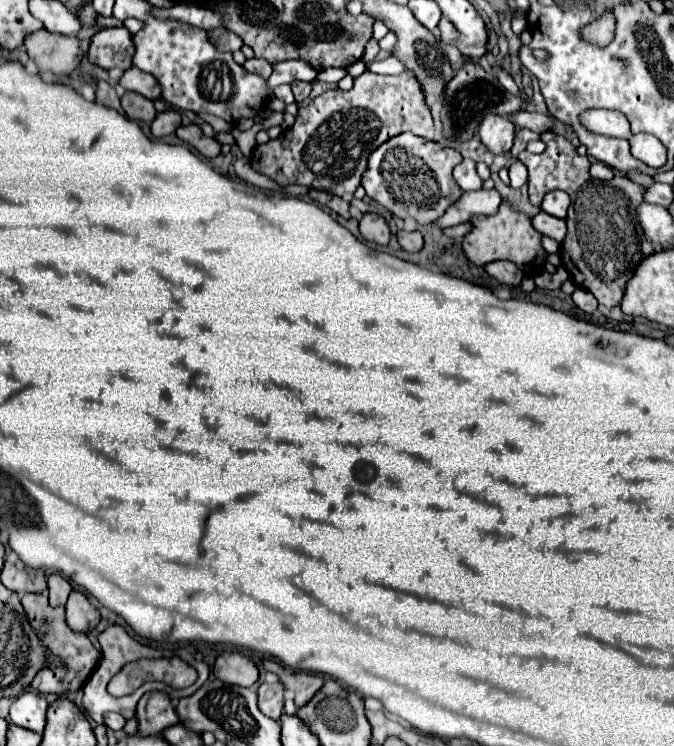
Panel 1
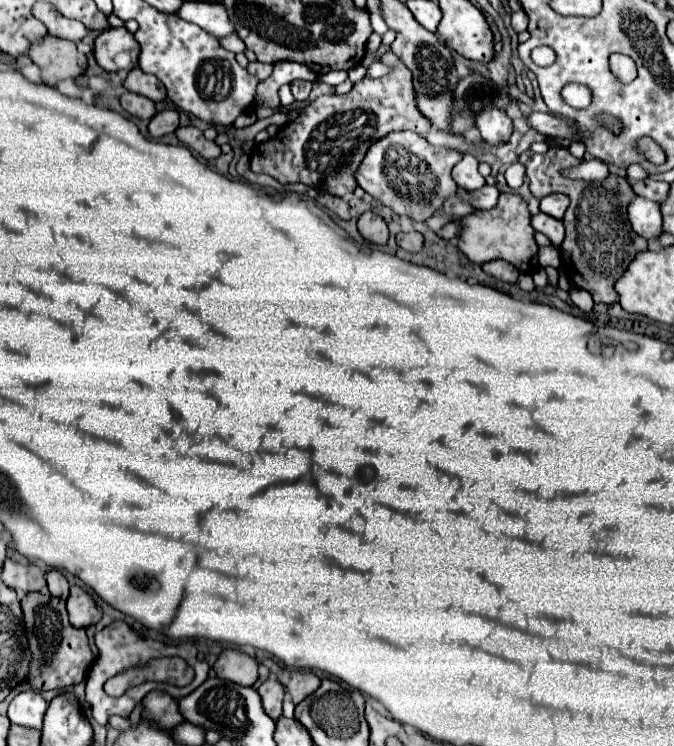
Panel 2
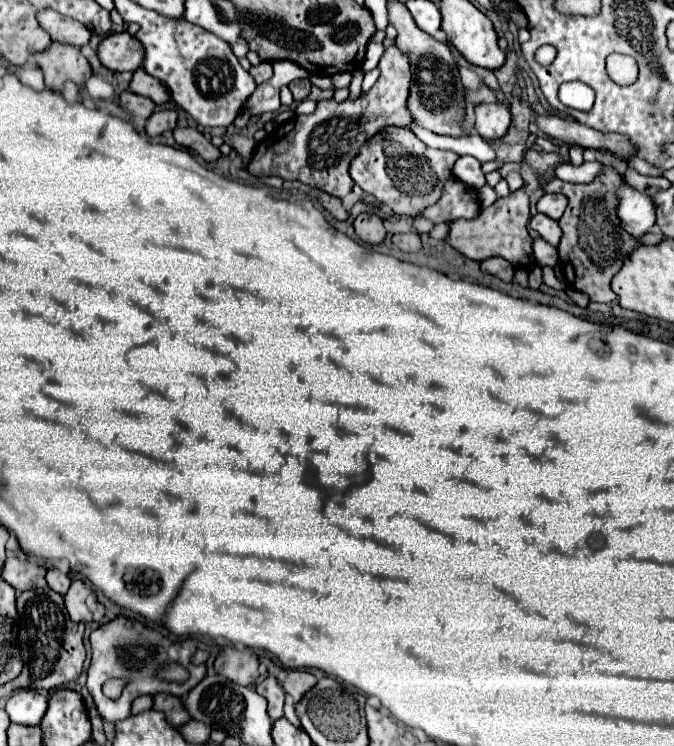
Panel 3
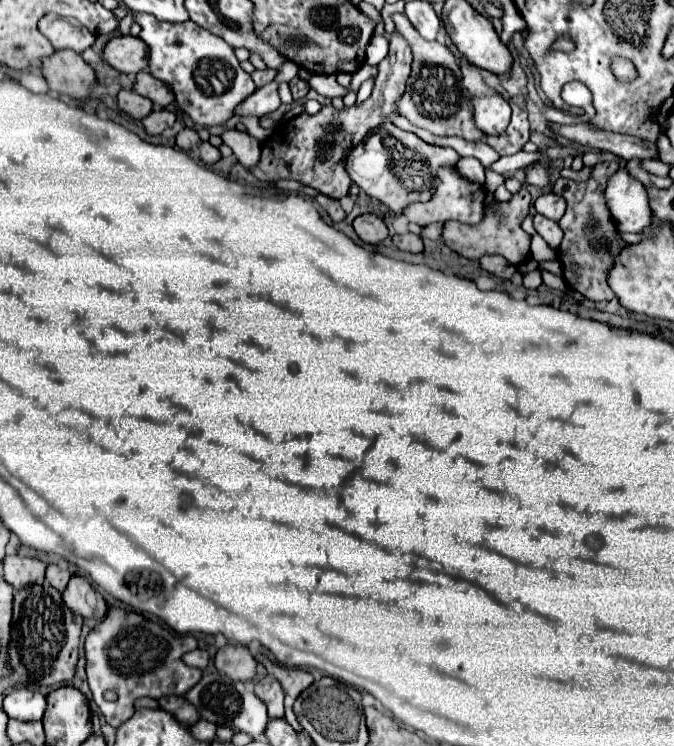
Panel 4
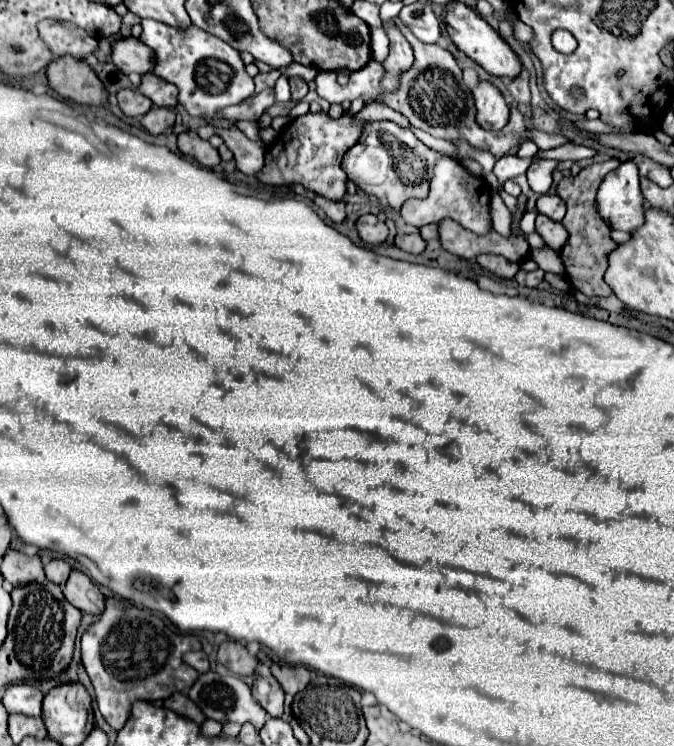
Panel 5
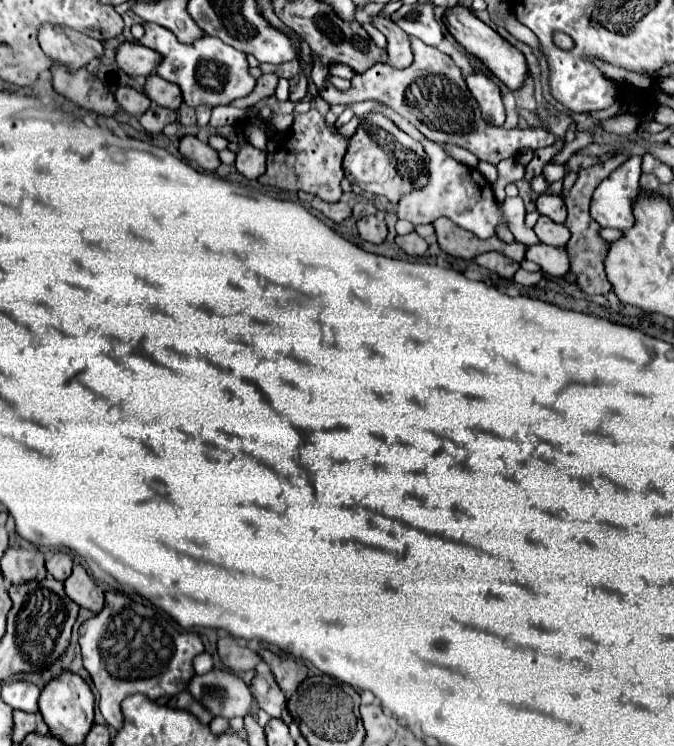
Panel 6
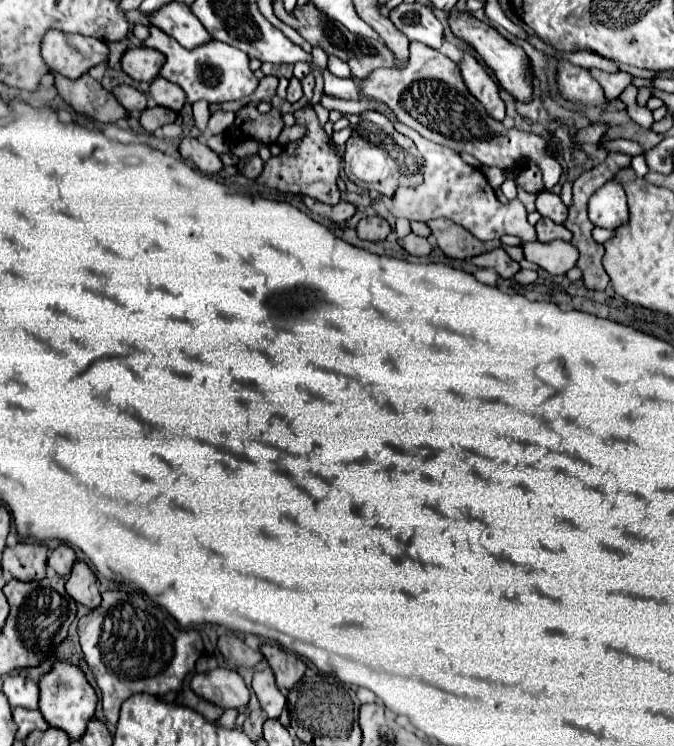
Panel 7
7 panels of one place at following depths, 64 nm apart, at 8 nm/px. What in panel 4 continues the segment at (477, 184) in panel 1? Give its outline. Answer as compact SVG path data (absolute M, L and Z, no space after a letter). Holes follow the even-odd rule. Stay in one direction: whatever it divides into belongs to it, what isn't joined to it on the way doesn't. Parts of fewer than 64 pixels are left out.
M460 158L456 162L456 172L476 184L484 184L484 166L476 158Z

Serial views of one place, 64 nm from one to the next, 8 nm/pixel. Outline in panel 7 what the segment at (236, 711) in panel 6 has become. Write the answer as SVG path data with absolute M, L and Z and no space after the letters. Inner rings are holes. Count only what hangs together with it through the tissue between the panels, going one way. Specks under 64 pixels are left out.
M214 668L204 674L194 674L190 688L206 702L220 706L222 710L246 708L250 700L248 686L236 670Z

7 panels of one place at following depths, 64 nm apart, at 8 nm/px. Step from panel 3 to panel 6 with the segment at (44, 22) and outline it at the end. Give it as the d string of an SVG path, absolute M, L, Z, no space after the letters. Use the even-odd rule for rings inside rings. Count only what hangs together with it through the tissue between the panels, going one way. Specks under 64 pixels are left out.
M42 24L38 32L38 42L54 62L66 64L72 70L82 68L92 58L100 58L104 54L104 46L100 40L80 34L68 26Z

